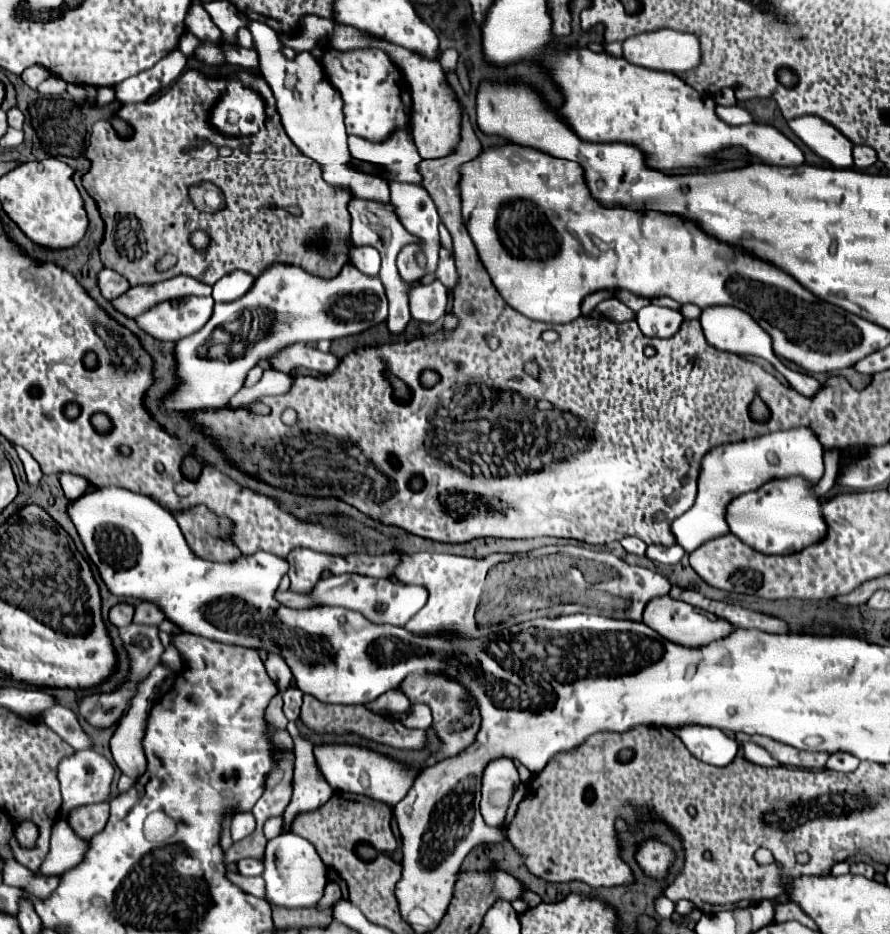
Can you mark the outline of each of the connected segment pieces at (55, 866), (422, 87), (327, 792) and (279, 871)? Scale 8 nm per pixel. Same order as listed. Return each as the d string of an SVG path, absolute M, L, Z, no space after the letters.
M59 819L57 825L53 825L51 831L51 849L41 863L41 867L35 871L39 877L57 877L63 875L63 871L75 867L81 859L83 853L87 851L89 843L81 841L71 827L67 825L65 819Z
M337 23L339 25L339 39L351 39L353 49L381 49L385 51L393 63L405 73L405 79L411 85L411 97L413 97L413 107L411 107L411 131L413 139L417 143L419 155L425 159L435 159L443 157L445 153L451 153L459 141L459 123L461 123L461 111L457 101L451 97L451 91L445 83L445 75L439 67L437 61L425 61L419 53L413 53L405 47L393 45L383 37L377 37L369 31L357 29L353 25Z
M288 722L287 731L295 743L295 777L293 777L293 797L285 811L285 823L291 825L293 817L303 811L313 811L329 801L337 791L323 779L315 765L313 743L301 735L297 723Z
M289 831L283 835L283 845L267 845L265 851L265 901L275 907L285 909L309 909L321 901L325 895L327 885L327 865L321 861L317 849L305 841L303 837L297 837Z

